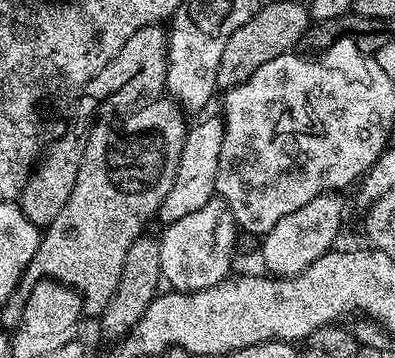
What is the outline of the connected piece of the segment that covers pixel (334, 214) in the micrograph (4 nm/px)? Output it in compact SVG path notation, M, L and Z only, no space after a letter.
M336 191L318 195L314 199L310 199L310 203L306 203L306 207L298 207L298 211L293 211L292 214L278 219L278 223L274 223L270 232L263 234L264 246L261 247L260 253L264 256L265 267L269 269L265 270L273 278L297 277L302 271L306 271L306 267L310 267L310 263L314 263L314 259L329 252L337 244L337 237L342 232L340 224L344 221L344 201L340 197L343 196Z

